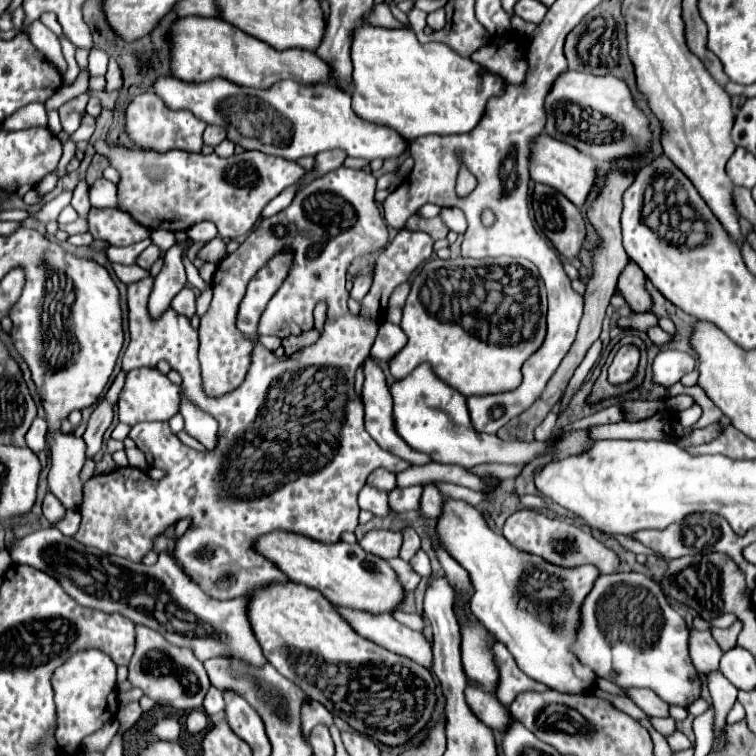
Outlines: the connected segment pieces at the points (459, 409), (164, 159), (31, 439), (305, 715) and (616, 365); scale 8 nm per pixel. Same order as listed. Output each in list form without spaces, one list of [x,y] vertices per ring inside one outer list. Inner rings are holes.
[[[422,364],[418,366],[410,376],[404,380],[398,380],[390,386],[392,398],[394,398],[394,424],[396,432],[408,442],[410,448],[418,452],[426,452],[432,456],[434,462],[440,464],[458,464],[462,468],[472,468],[476,464],[528,464],[536,458],[546,458],[548,462],[564,460],[572,454],[582,454],[590,444],[590,428],[584,430],[570,430],[560,434],[554,440],[500,440],[496,434],[476,432],[468,408],[466,398],[452,386],[448,386],[444,380],[436,378],[430,366]]]
[[[99,140],[94,144],[97,154],[106,156],[110,166],[118,170],[118,210],[128,212],[132,220],[148,230],[166,228],[170,232],[188,230],[190,226],[210,220],[216,224],[218,234],[222,238],[240,238],[246,236],[256,222],[260,220],[262,208],[276,198],[284,188],[298,182],[304,176],[304,168],[296,162],[288,162],[286,158],[272,158],[268,154],[260,154],[258,150],[234,154],[230,158],[220,158],[218,154],[192,154],[182,150],[168,150],[168,154],[156,154],[156,150],[140,150],[138,146],[126,148],[122,144],[108,144]]]
[[[36,418],[26,434],[26,446],[34,454],[40,454],[46,450],[46,432],[48,432],[48,424],[42,418]]]
[[[306,700],[306,704],[302,706],[300,712],[302,712],[300,714],[300,724],[302,724],[304,738],[308,738],[312,728],[318,726],[318,724],[326,724],[326,726],[332,724],[332,714],[316,700]]]
[[[626,344],[618,350],[614,362],[608,368],[608,380],[612,384],[624,384],[630,382],[636,376],[640,362],[640,350],[634,344]]]

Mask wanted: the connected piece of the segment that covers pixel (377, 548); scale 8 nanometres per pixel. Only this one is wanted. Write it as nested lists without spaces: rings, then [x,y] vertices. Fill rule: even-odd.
[[[372,530],[360,540],[360,546],[374,556],[390,560],[390,558],[398,556],[398,552],[400,552],[402,534],[400,532],[386,532],[386,530]]]

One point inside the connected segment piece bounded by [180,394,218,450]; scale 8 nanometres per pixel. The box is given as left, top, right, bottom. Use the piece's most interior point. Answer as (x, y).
(201, 426)

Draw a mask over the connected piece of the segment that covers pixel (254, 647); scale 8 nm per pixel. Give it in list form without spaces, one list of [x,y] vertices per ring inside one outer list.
[[[48,528],[16,540],[10,556],[14,564],[30,564],[56,578],[80,606],[122,614],[136,624],[160,632],[174,646],[190,648],[202,662],[220,656],[242,660],[256,668],[268,664],[252,634],[252,624],[248,624],[250,596],[232,600],[210,598],[186,578],[170,554],[160,554],[154,566],[144,566],[142,562],[88,548],[60,530]]]

